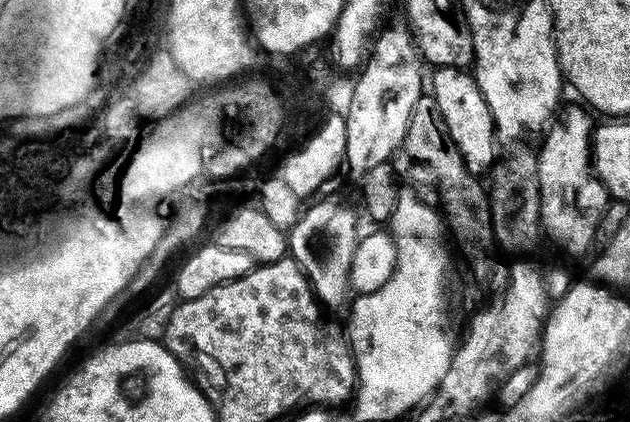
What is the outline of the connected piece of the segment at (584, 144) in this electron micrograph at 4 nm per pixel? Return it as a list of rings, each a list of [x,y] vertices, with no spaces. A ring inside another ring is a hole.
[[[584,105],[569,106],[562,109],[561,126],[557,126],[545,138],[539,149],[537,159],[537,179],[539,180],[539,196],[541,197],[541,225],[544,233],[561,250],[569,254],[585,254],[589,246],[594,245],[594,236],[599,222],[611,201],[611,195],[605,183],[595,173],[595,159],[591,149],[595,122],[589,119],[590,111]]]

